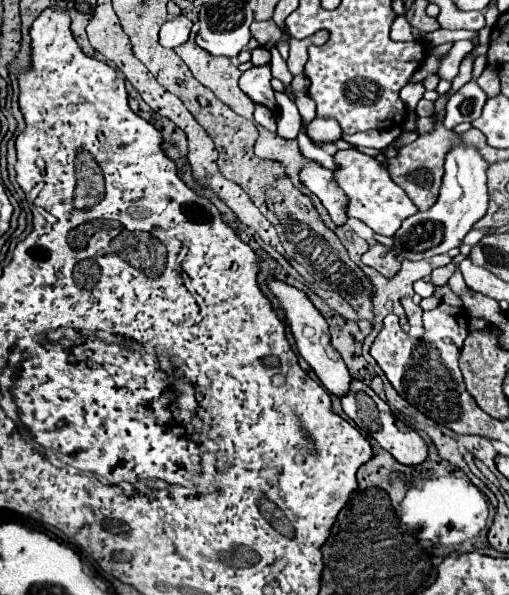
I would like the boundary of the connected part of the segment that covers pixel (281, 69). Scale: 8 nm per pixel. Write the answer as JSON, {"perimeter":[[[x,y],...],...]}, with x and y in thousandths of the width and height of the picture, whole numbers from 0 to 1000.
{"perimeter":[[[542,74],[530,81],[532,91],[532,123],[538,131],[548,133],[556,138],[562,148],[562,160],[574,168],[580,170],[580,163],[570,151],[572,136],[576,133],[576,126],[570,123],[562,103],[554,99],[550,89],[546,87],[546,81],[542,81]]]}

